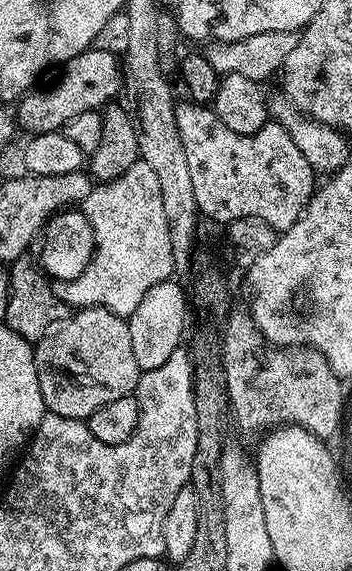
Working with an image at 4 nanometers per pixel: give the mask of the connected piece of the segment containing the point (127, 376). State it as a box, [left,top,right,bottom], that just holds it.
[34,309,142,421]

